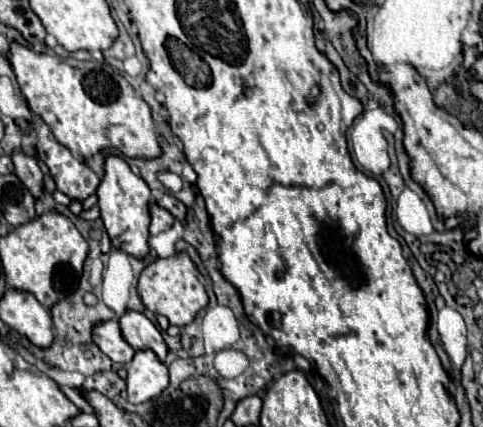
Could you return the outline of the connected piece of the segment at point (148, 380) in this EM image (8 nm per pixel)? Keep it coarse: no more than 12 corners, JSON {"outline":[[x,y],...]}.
{"outline":[[137,350],[127,366],[133,404],[159,396],[169,384],[165,362]]}

